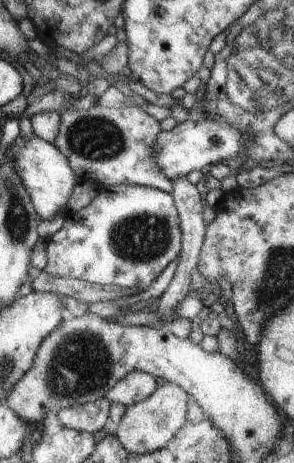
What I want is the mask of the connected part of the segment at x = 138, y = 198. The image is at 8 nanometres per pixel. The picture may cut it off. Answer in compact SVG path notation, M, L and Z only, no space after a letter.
M136 185L110 186L101 189L90 205L80 211L68 212L65 218L62 229L46 240L47 263L43 271L50 276L144 290L181 251L181 228L174 199L170 193L158 189Z

